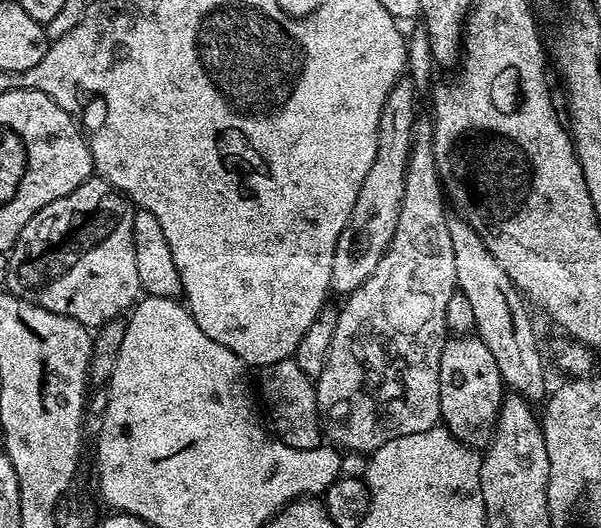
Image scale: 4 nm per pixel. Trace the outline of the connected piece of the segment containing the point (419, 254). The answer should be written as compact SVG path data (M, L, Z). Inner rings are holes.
M417 122L412 131L412 148L408 154L406 165L406 177L404 178L404 196L398 213L398 225L394 229L394 237L382 257L374 273L366 282L351 295L343 300L344 308L339 308L337 325L334 329L333 340L330 342L328 360L320 377L315 380L317 405L323 418L332 422L332 428L327 428L326 435L333 439L341 448L349 447L352 451L365 451L371 453L377 451L386 441L394 441L394 437L406 437L410 433L422 433L441 422L440 418L440 358L444 352L446 342L446 304L458 288L456 274L454 273L454 245L450 245L450 229L448 228L449 212L444 212L446 204L446 191L442 186L441 174L436 170L436 148L432 145L431 122Z

